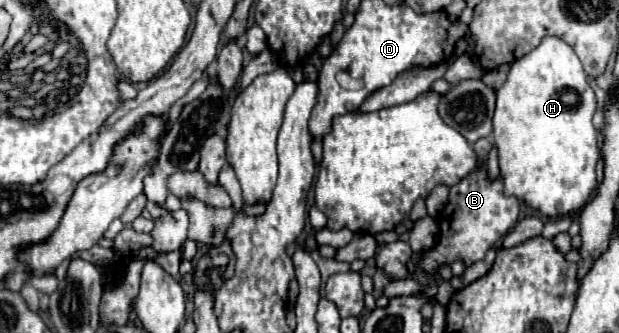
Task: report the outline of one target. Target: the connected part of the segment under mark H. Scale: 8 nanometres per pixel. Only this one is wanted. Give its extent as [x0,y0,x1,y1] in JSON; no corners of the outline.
[494,38,600,216]

